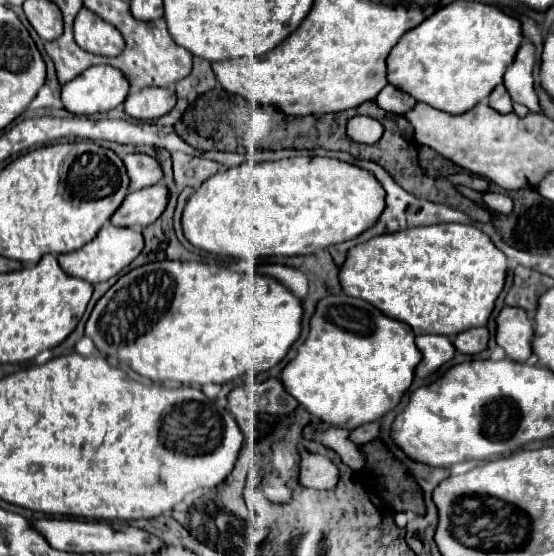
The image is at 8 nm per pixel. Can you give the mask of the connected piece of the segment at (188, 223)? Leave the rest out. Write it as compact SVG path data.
M293 157L269 161L269 163L243 163L227 171L219 171L209 177L189 199L181 215L183 235L197 249L229 255L239 259L249 257L273 257L273 255L311 255L317 249L341 243L345 239L357 237L361 231L373 225L377 215L383 211L385 191L377 185L377 179L329 157Z

